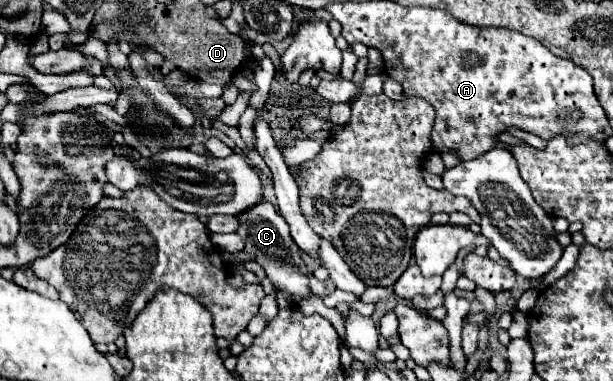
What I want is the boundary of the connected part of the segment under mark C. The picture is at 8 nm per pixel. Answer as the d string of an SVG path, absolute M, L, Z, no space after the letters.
M262 201L260 205L254 205L254 209L248 209L244 213L238 215L240 221L240 229L238 235L244 237L246 241L246 253L252 253L256 257L256 261L264 267L268 279L280 289L292 295L292 301L300 303L304 295L310 295L310 287L308 287L308 277L302 273L306 271L306 265L302 261L300 249L298 245L292 241L290 237L290 229L288 223L278 215L276 207L272 203Z

